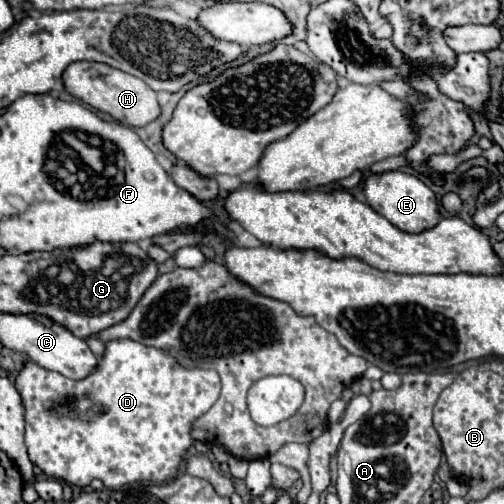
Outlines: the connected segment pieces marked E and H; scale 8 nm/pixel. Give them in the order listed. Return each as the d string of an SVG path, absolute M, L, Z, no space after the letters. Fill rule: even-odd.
M402 170L370 174L362 182L362 192L366 196L368 206L372 206L376 212L380 212L386 220L390 220L396 228L404 232L422 232L424 228L432 228L432 224L440 220L434 192L414 174Z
M72 62L64 72L62 72L62 82L64 82L64 90L72 96L76 96L78 100L86 102L88 106L100 110L100 112L108 112L110 116L114 116L118 122L126 124L126 126L146 126L152 120L156 120L156 116L160 114L160 106L156 100L156 92L144 84L144 80L126 74L118 68L112 68L108 64L100 64L100 62Z

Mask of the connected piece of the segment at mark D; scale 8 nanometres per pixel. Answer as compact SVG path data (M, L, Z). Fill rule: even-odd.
M122 338L122 340L110 340L106 342L104 346L104 354L98 358L98 364L94 368L92 374L88 374L86 378L82 380L72 380L72 378L66 378L54 370L46 370L42 366L38 366L36 362L28 360L22 364L16 380L14 380L14 386L22 398L22 404L24 404L24 420L26 420L26 436L24 436L24 442L26 442L26 448L28 448L28 456L30 456L30 462L34 466L38 466L46 476L54 478L54 480L64 480L66 484L70 486L88 486L94 478L102 480L102 484L106 488L112 488L112 490L118 490L126 484L132 484L132 482L138 482L138 480L146 480L146 482L156 482L156 484L162 484L162 482L168 482L170 478L174 478L178 474L178 468L182 464L182 458L186 454L186 450L192 446L192 424L202 416L206 414L212 404L218 400L220 396L220 376L216 370L206 370L206 368L184 368L170 352L166 350L160 350L160 348L154 348L154 346L146 346L146 344L140 344L132 338Z

